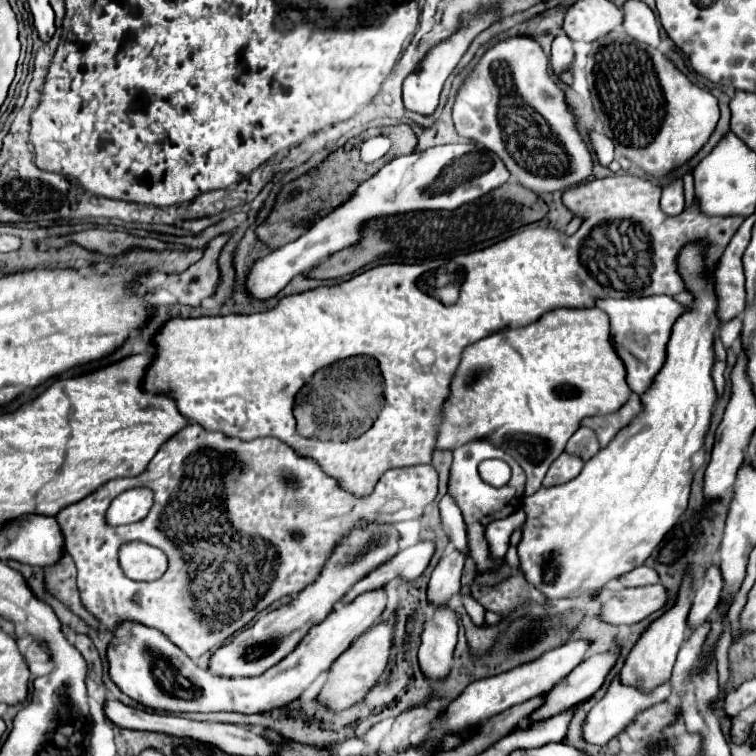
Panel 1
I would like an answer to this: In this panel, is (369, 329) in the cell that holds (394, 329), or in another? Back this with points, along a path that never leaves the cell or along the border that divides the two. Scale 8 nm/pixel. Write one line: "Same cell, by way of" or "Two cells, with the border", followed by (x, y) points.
Same cell, by way of (381, 323)

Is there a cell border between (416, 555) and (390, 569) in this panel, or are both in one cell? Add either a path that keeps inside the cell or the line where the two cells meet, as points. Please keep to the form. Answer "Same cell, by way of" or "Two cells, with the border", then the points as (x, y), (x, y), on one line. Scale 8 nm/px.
Same cell, by way of (403, 561)

